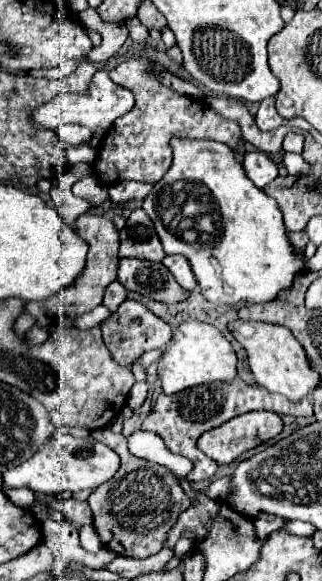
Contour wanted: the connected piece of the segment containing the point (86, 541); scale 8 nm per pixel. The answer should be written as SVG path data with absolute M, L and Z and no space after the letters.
M80 526L78 534L80 534L80 546L82 546L84 550L88 550L88 552L98 552L98 550L102 548L102 542L100 542L94 526Z

